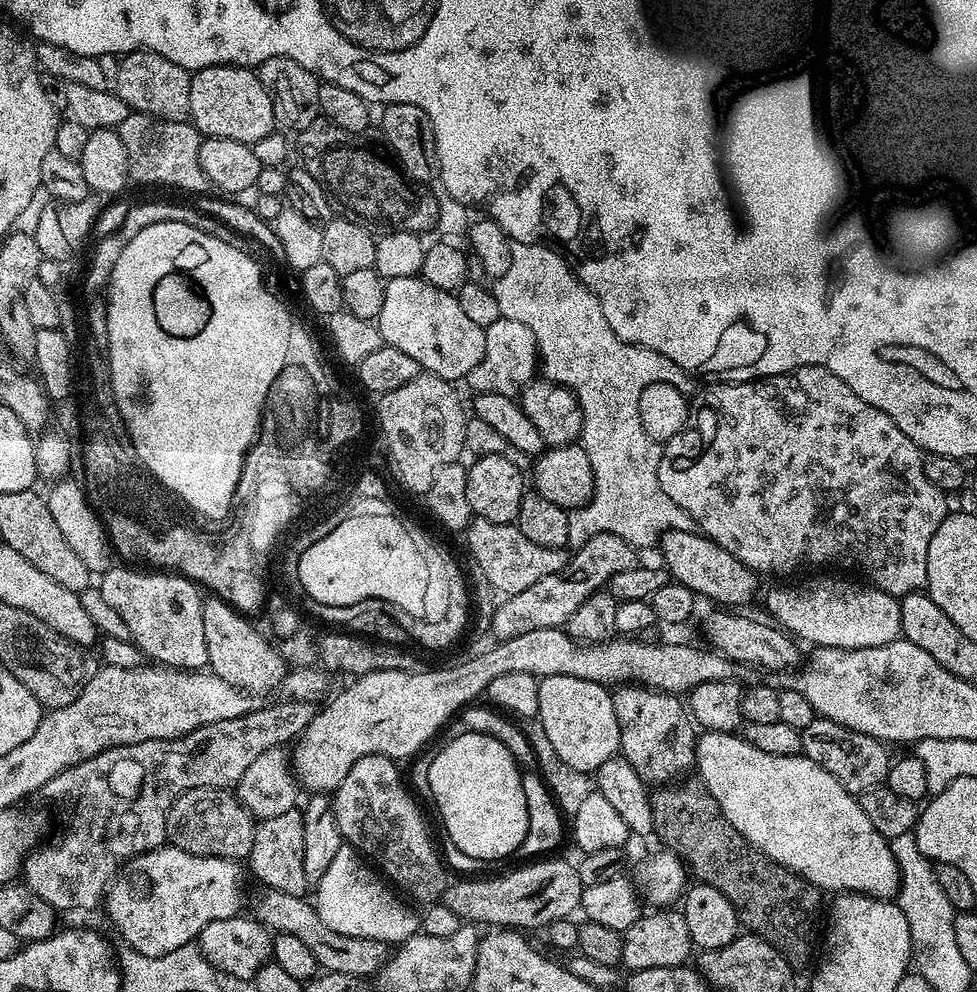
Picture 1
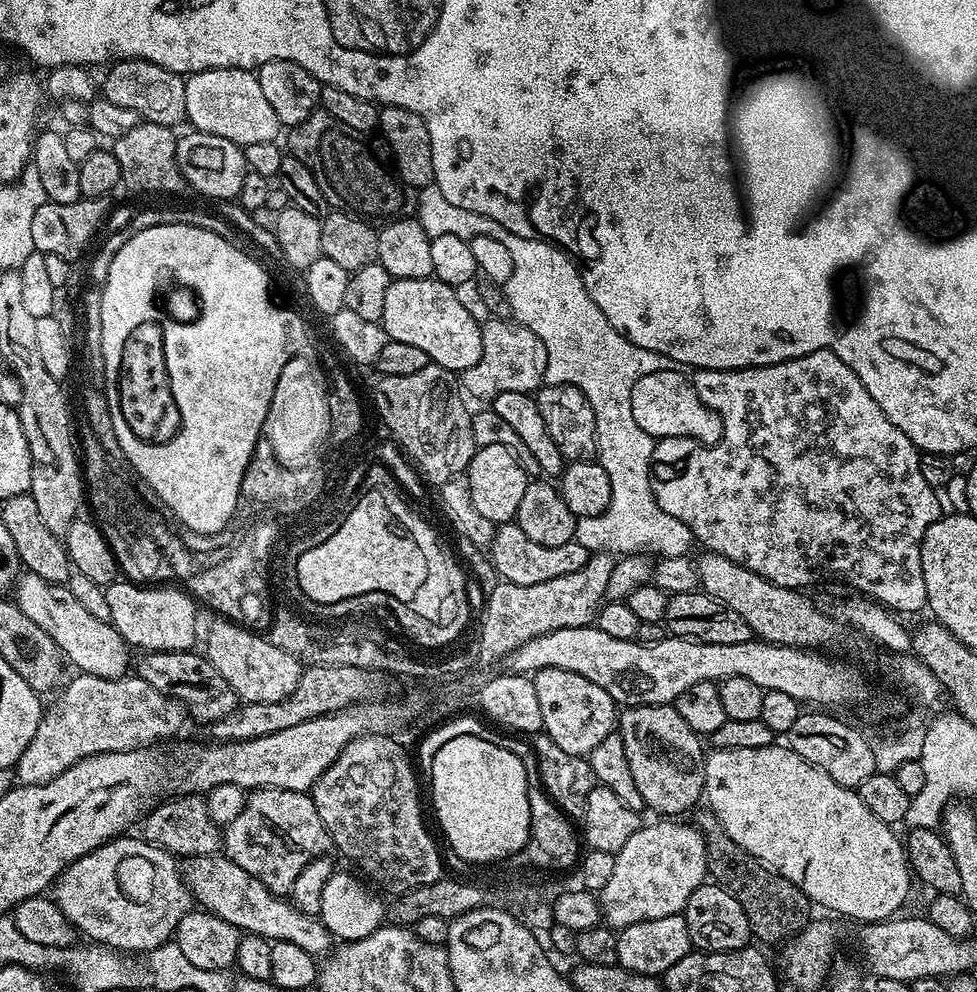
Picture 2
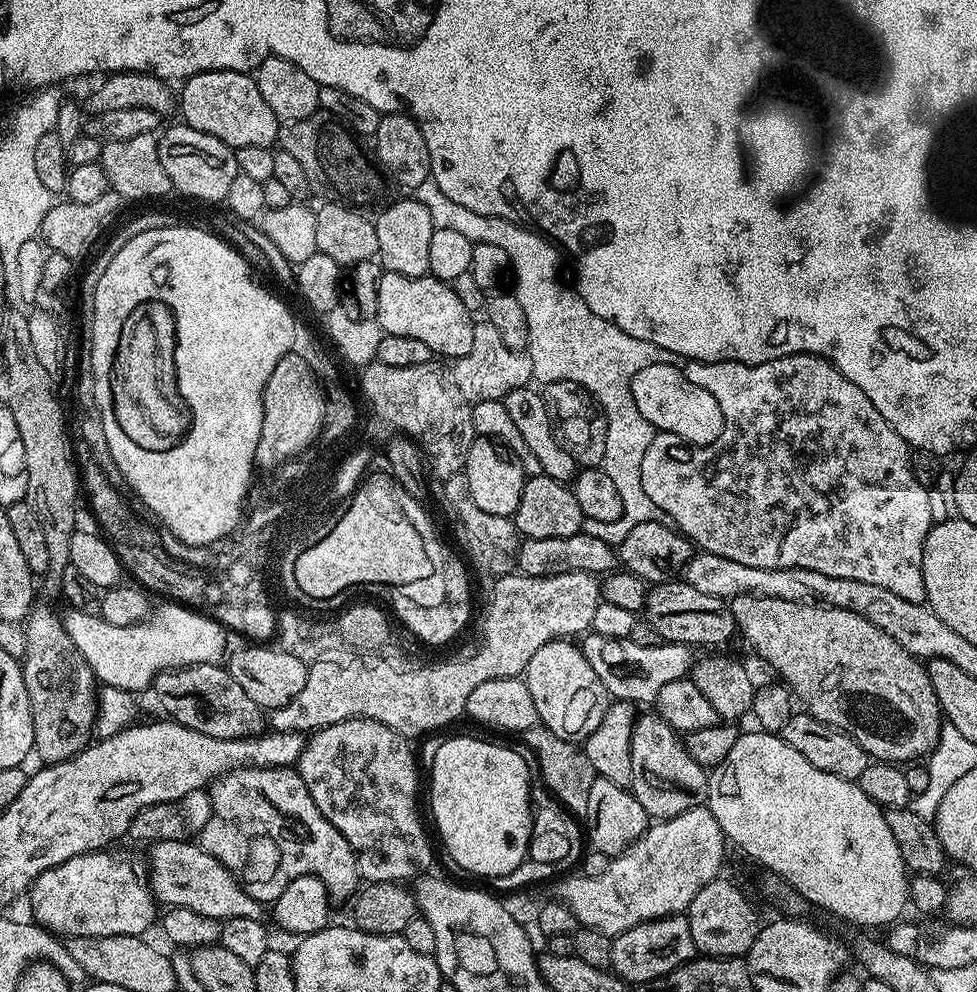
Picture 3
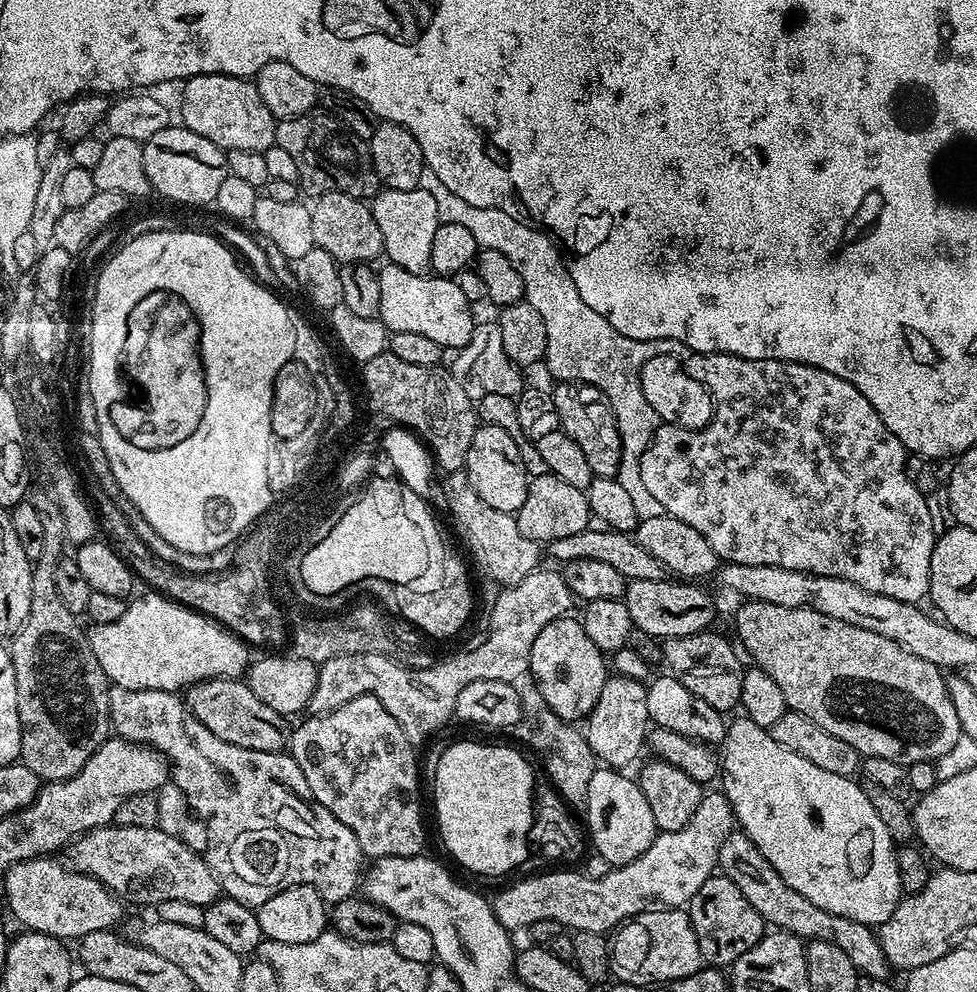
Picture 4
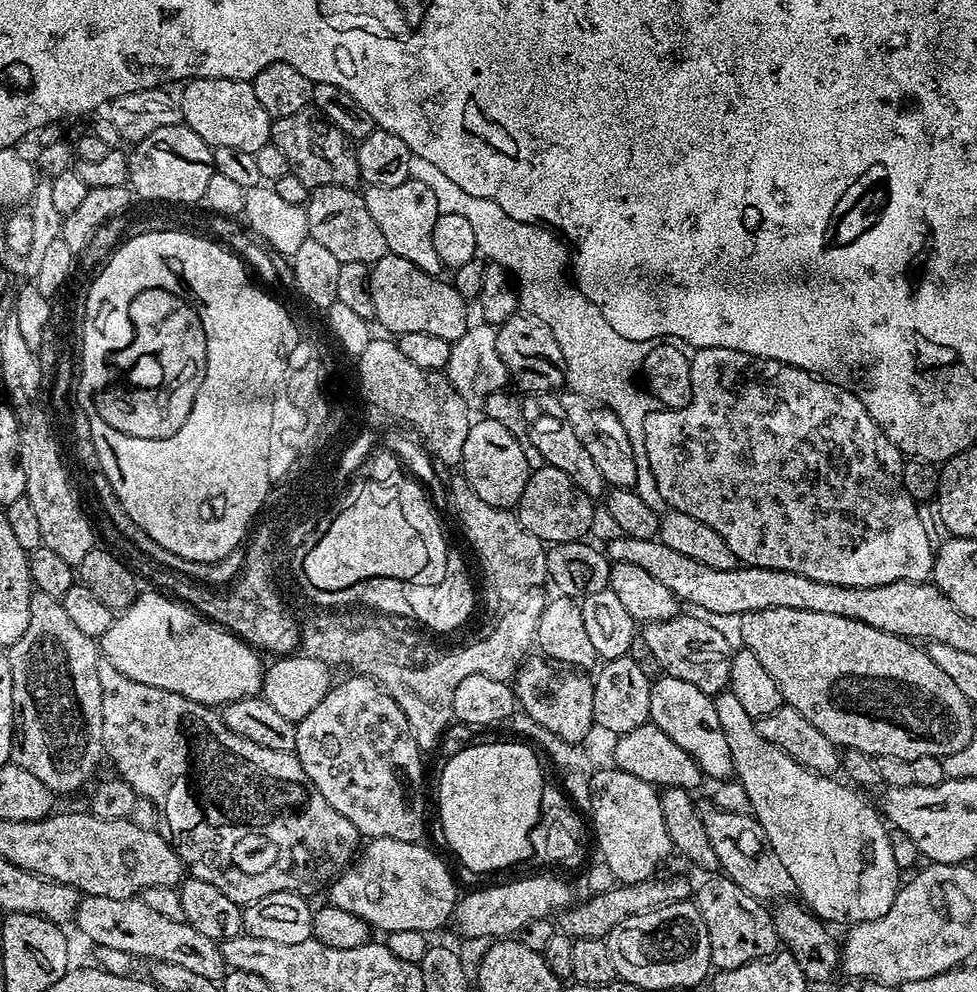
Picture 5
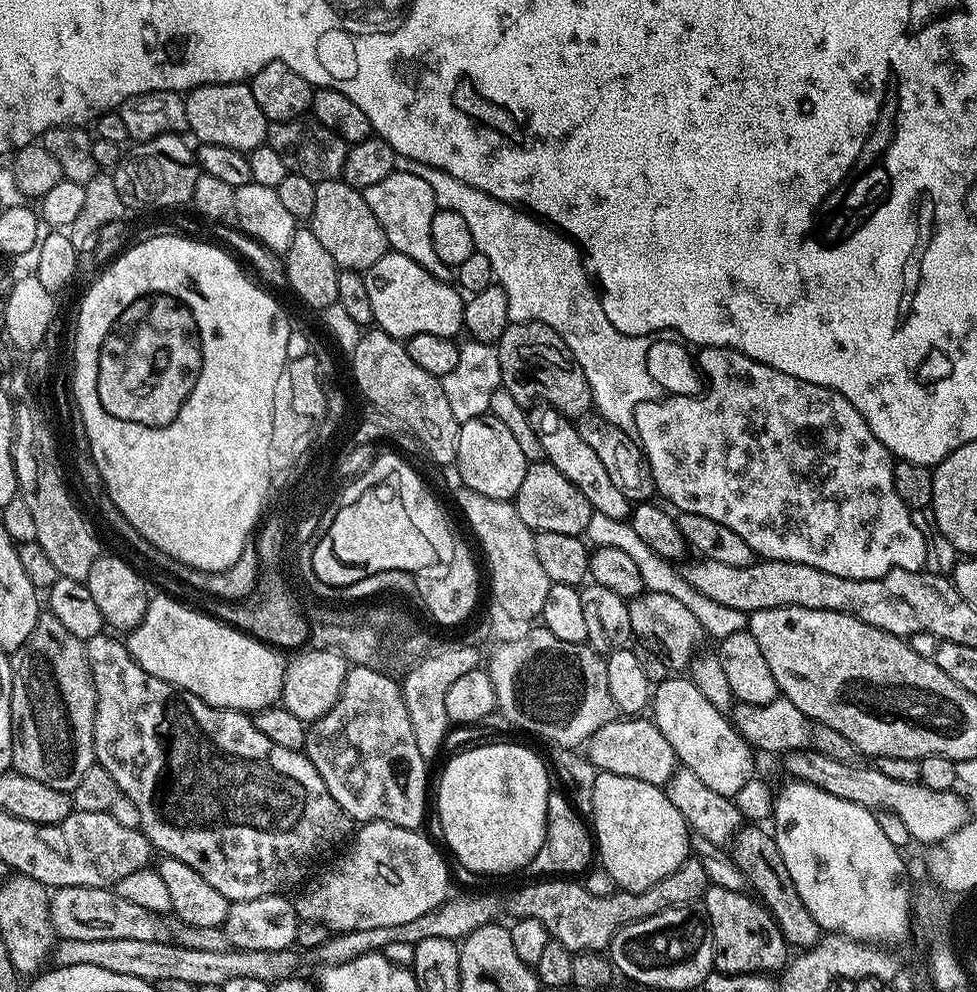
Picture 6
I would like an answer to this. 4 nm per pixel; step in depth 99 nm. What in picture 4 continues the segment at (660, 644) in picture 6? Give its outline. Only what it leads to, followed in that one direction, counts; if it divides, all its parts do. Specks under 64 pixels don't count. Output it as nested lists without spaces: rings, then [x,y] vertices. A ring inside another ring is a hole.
[[[716,630],[690,634],[682,638],[663,641],[663,663],[667,671],[686,686],[702,702],[710,702],[714,710],[721,714],[728,714],[728,711],[739,705],[742,694],[742,661],[734,656],[733,641],[726,637],[719,636]]]

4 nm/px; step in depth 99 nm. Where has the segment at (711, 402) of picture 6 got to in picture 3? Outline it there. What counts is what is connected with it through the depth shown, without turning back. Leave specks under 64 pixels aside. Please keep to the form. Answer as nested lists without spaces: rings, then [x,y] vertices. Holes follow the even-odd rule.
[[[808,352],[761,364],[743,364],[733,360],[690,360],[683,365],[682,371],[690,382],[708,390],[718,400],[725,414],[725,428],[715,442],[704,447],[693,447],[685,443],[682,437],[657,431],[656,437],[650,442],[650,450],[646,450],[646,458],[642,458],[640,485],[646,498],[650,498],[661,514],[683,532],[697,549],[730,558],[730,562],[742,562],[742,566],[756,566],[758,570],[818,570],[818,574],[830,574],[830,578],[854,578],[854,582],[883,586],[898,594],[898,598],[906,598],[906,602],[922,604],[927,601],[926,582],[922,578],[922,550],[926,534],[934,523],[929,489],[922,487],[910,470],[908,443],[888,425],[878,410],[874,410],[874,402],[870,402],[870,398],[866,398],[866,394],[862,394],[862,390],[858,390],[850,378],[842,375],[825,356],[811,356]]]

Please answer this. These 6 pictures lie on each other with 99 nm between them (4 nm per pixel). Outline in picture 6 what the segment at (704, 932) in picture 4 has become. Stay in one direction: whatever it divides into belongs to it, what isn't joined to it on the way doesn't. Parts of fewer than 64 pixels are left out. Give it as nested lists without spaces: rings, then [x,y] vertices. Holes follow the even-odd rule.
[[[711,885],[705,887],[702,897],[703,904],[704,912],[708,915],[709,922],[712,923],[712,940],[710,939],[712,963],[717,969],[721,968],[721,973],[763,972],[776,974],[788,964],[790,946],[778,930],[774,918],[759,899],[753,898],[744,890],[736,891]]]

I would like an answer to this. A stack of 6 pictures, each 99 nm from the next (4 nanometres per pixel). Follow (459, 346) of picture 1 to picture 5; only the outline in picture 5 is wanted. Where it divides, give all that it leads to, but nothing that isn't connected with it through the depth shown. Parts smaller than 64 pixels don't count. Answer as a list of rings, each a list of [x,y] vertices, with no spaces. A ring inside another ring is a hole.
[[[391,254],[383,256],[377,264],[371,265],[368,281],[370,298],[374,298],[375,323],[381,324],[388,331],[385,333],[434,334],[437,338],[455,342],[462,338],[462,334],[466,334],[470,326],[469,305],[462,294],[458,294],[456,287],[447,279],[418,270],[418,266],[414,266],[414,262],[406,262],[406,258]]]

